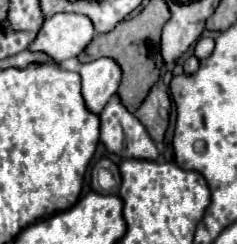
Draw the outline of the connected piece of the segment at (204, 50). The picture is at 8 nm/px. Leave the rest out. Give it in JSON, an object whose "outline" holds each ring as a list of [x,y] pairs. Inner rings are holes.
{"outline":[[[200,37],[198,43],[196,43],[196,49],[194,49],[194,55],[196,55],[198,59],[204,59],[204,57],[208,57],[212,51],[214,51],[214,39],[210,39],[210,37]]]}

